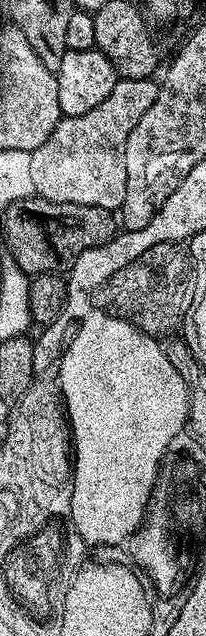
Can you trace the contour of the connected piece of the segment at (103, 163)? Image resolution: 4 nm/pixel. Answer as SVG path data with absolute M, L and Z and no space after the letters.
M153 77L147 79L118 78L115 89L111 89L111 97L107 97L103 105L95 105L91 113L62 117L55 133L51 133L51 137L47 137L47 141L39 145L39 149L29 152L31 185L34 192L40 198L63 205L95 205L111 213L120 212L123 197L127 197L127 161L125 160L127 137L131 137L131 129L139 125L143 113L147 113L147 109L155 105L158 86L158 80Z

